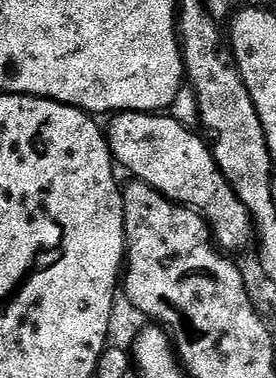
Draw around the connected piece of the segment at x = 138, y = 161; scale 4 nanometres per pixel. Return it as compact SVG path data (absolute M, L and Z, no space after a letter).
M120 111L110 121L110 127L105 128L105 133L110 153L121 170L123 167L124 170L131 171L134 174L131 176L137 182L147 183L165 199L182 207L191 207L203 215L210 224L214 242L223 252L238 253L249 248L246 247L249 243L251 246L252 224L248 209L244 209L240 197L236 197L224 173L220 173L209 142L197 130L190 131L194 129L170 113Z

